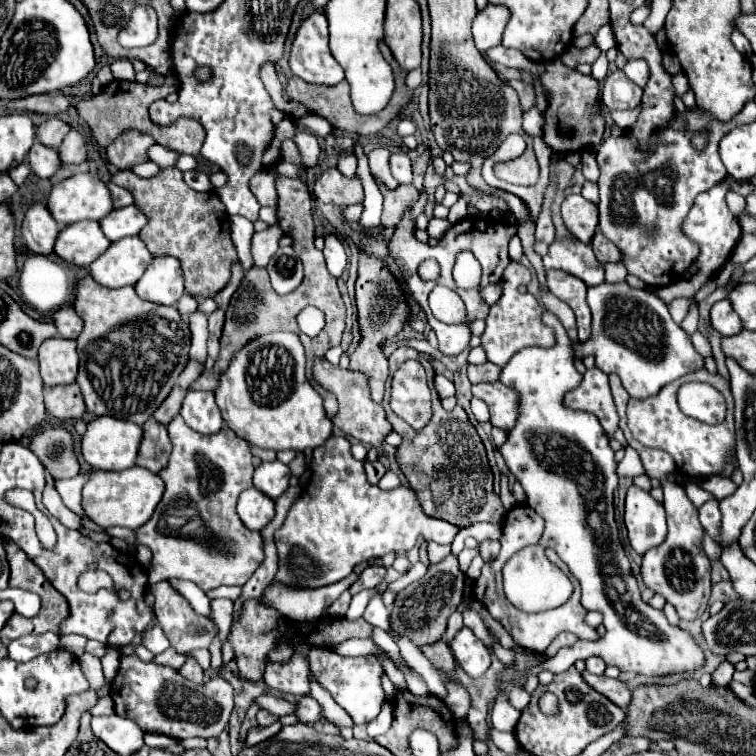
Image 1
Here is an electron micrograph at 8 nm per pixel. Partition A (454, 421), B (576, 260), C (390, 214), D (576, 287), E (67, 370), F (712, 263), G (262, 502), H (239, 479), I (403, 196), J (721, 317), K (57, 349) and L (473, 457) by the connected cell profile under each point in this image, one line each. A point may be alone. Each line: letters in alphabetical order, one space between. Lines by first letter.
A L
B
C I
D
E K
F
G
H
J

